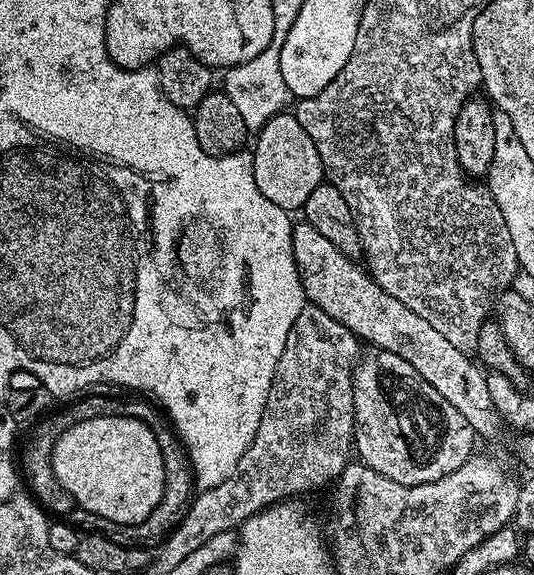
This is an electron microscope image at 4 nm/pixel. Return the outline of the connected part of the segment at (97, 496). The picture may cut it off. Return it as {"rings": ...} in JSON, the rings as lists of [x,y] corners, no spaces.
{"rings":[[[102,415],[101,417],[93,417],[89,421],[81,421],[77,425],[73,425],[65,433],[61,433],[57,445],[53,445],[51,459],[53,473],[61,486],[72,495],[74,506],[83,508],[89,513],[96,514],[99,518],[105,518],[107,521],[113,521],[121,525],[133,525],[134,523],[145,521],[145,517],[149,517],[149,513],[153,513],[153,509],[157,509],[157,505],[161,501],[161,493],[165,493],[165,461],[161,457],[161,445],[157,445],[155,432],[149,425],[145,425],[128,415]]]}

